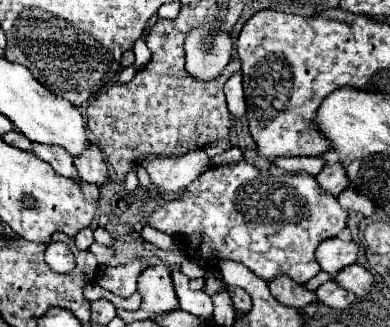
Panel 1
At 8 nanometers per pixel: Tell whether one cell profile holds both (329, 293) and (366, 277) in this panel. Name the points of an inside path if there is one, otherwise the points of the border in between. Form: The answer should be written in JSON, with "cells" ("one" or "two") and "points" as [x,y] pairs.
{"cells":"two","points":[[333,278],[337,283],[339,283],[339,285],[341,285],[341,287],[344,287],[347,291],[354,293],[356,295],[356,298]]}

